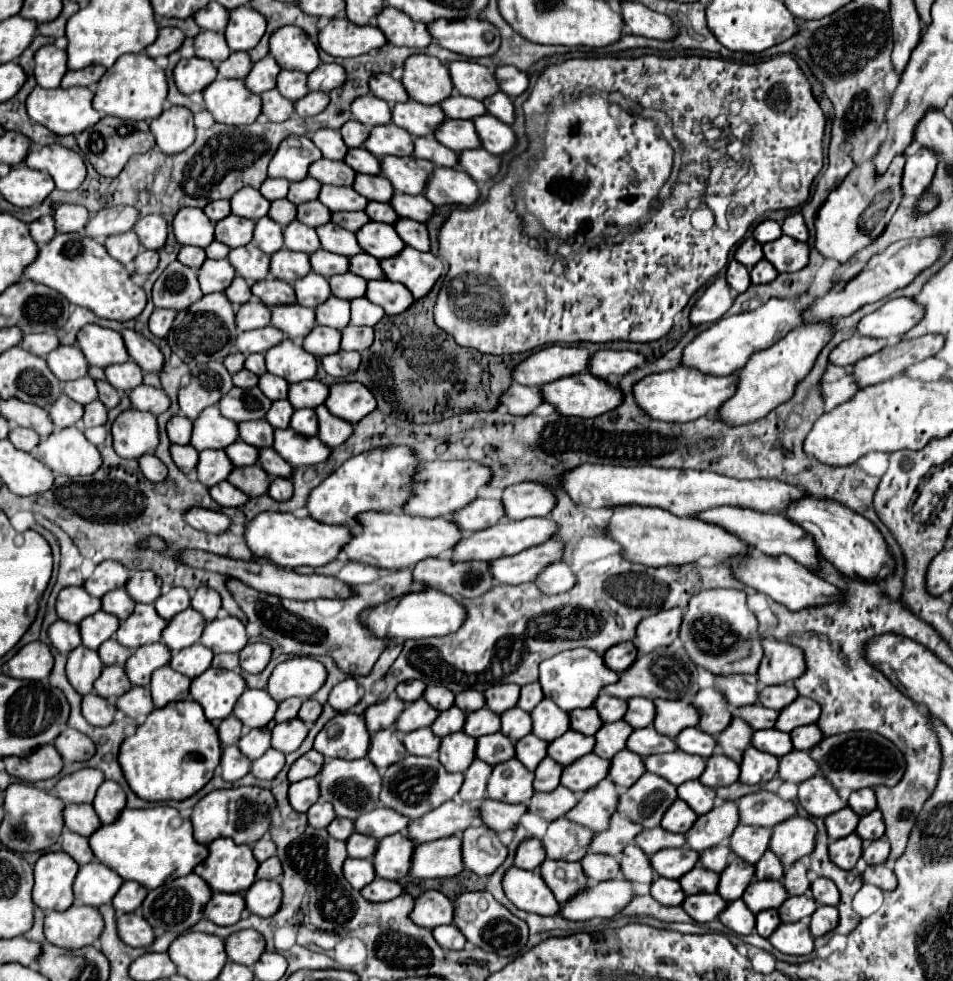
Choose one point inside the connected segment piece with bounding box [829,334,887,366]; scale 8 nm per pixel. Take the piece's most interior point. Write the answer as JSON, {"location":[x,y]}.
{"location":[858,347]}

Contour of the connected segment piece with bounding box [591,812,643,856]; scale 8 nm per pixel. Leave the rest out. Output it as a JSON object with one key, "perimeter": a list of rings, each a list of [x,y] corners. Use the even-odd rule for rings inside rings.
{"perimeter":[[[619,812],[613,814],[611,818],[611,826],[605,832],[597,832],[593,838],[593,846],[591,852],[595,854],[611,854],[611,856],[619,856],[623,852],[623,848],[643,830],[643,826],[631,822],[629,818],[621,816]]]}

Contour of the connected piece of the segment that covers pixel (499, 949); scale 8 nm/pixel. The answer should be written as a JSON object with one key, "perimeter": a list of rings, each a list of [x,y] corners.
{"perimeter":[[[487,890],[485,892],[467,892],[455,900],[455,926],[461,928],[465,938],[483,948],[485,952],[497,952],[499,956],[519,956],[527,950],[529,928],[525,920],[511,914],[503,904],[499,904]]]}

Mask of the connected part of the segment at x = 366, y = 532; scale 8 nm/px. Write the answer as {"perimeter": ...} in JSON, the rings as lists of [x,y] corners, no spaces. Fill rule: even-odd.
{"perimeter":[[[369,512],[361,514],[359,522],[363,526],[361,534],[353,534],[349,546],[343,554],[349,560],[371,564],[377,568],[413,568],[425,558],[437,558],[461,540],[461,530],[453,520],[447,518],[421,518],[397,512]]]}

